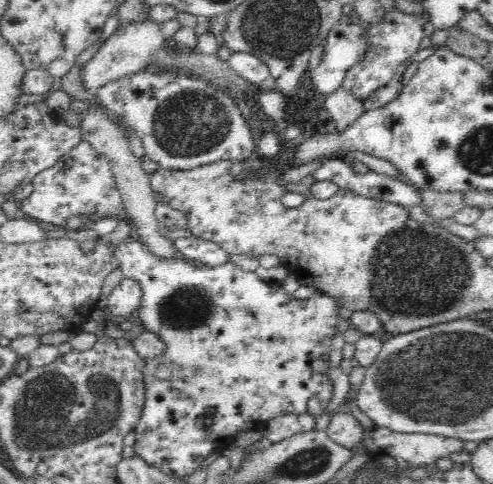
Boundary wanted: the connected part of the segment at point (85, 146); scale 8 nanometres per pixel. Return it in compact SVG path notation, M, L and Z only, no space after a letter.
M85 140L81 141L68 154L62 155L53 167L38 173L31 181L31 185L33 191L30 196L19 201L19 215L29 219L63 227L67 223L67 219L73 215L84 215L89 220L103 219L103 217L120 219L124 215L124 203L113 177L113 162L109 162L105 156L95 151L93 146Z

